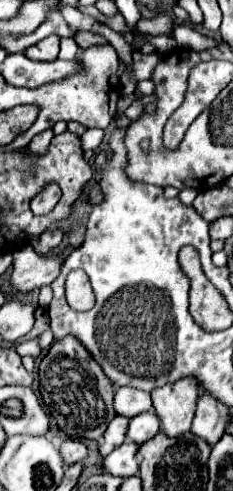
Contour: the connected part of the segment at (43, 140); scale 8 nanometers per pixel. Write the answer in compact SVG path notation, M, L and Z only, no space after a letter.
M46 129L46 131L38 133L38 135L34 135L34 137L32 137L32 141L30 141L30 145L28 145L28 149L30 149L32 153L44 155L44 153L46 153L46 147L48 147L48 145L50 145L50 141L52 141L52 137L54 137L52 129Z

